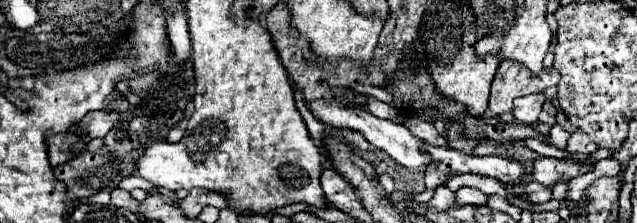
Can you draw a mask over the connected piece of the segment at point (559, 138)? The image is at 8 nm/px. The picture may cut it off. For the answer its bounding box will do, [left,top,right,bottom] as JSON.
[550,123,570,149]

